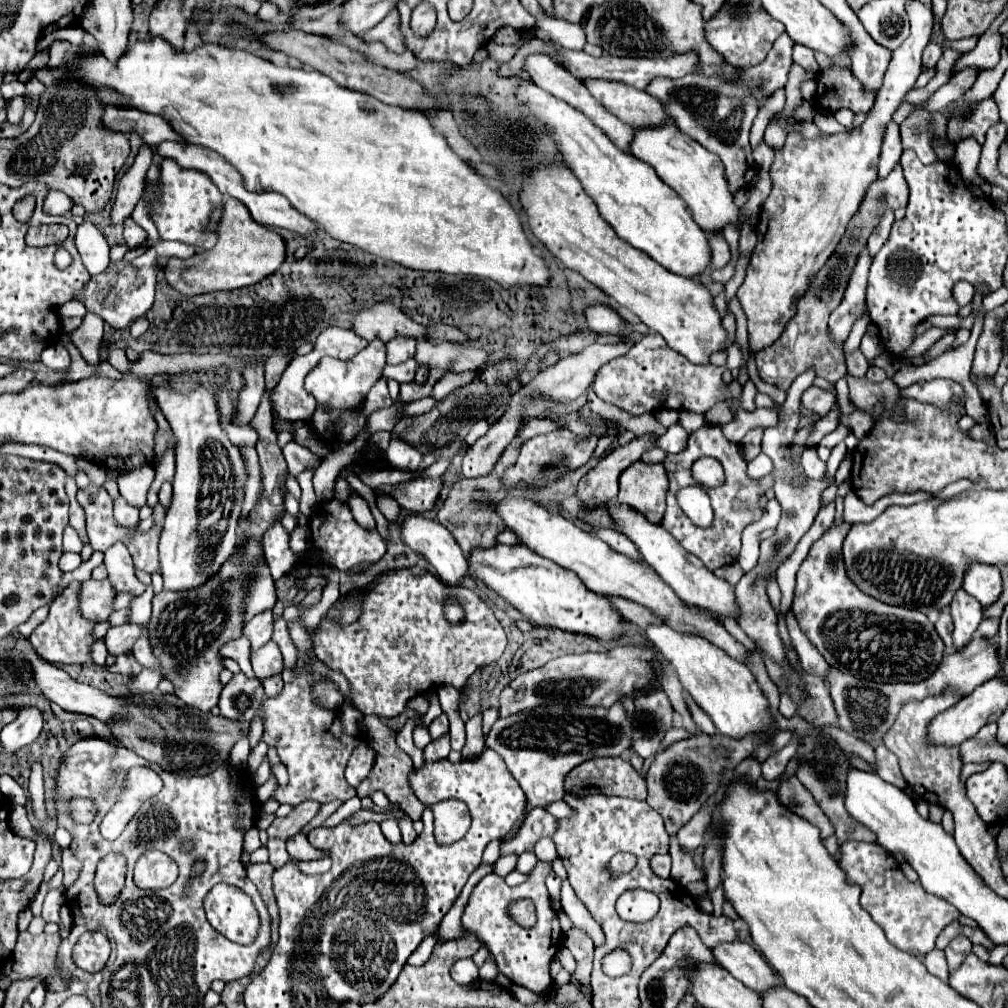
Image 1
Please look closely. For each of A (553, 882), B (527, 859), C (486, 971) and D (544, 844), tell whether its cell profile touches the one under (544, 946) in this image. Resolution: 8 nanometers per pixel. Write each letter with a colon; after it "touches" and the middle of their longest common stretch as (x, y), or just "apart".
A: touches (547, 886)
B: touches (533, 868)
C: touches (495, 962)
D: touches (544, 861)

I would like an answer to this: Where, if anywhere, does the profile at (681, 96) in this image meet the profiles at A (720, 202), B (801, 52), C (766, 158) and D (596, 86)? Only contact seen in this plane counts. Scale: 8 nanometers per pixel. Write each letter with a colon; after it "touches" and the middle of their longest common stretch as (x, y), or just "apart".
A: touches (709, 151)
B: touches (792, 52)
C: touches (753, 159)
D: touches (664, 105)

